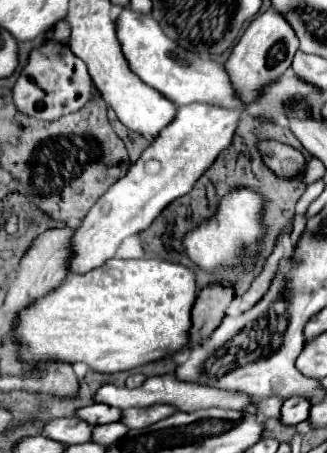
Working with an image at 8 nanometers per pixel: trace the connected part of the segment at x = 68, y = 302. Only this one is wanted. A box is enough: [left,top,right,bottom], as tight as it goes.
[16,259,198,373]

